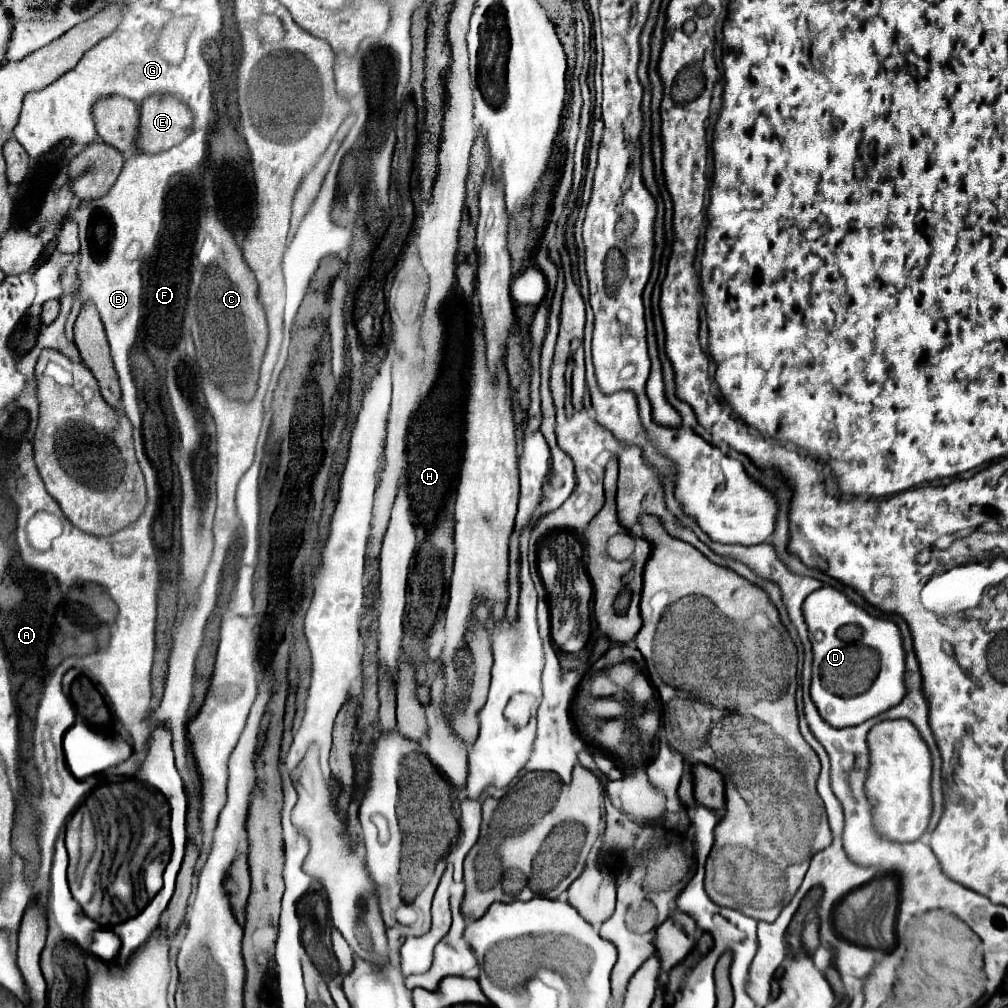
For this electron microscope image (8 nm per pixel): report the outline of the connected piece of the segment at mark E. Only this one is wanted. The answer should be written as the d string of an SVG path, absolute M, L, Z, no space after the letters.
M156 94L140 106L140 126L136 138L138 152L164 152L180 144L192 126L190 110L174 96Z

